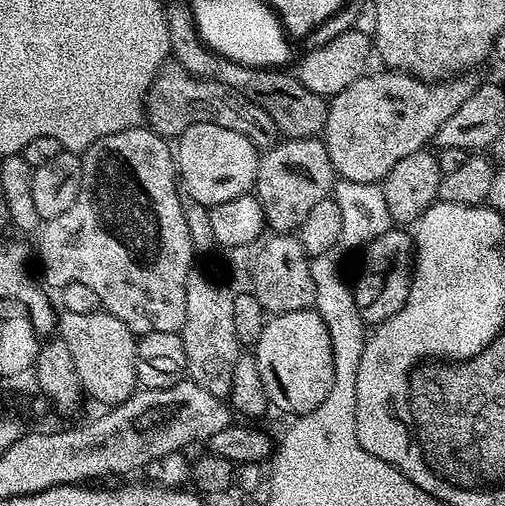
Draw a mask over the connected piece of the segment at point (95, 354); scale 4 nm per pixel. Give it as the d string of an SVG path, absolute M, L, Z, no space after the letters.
M64 310L58 318L58 336L66 340L70 352L74 355L74 368L78 368L80 389L96 402L101 402L101 407L111 408L122 404L128 397L136 393L138 383L136 378L137 361L137 335L118 316L107 312L70 312Z

